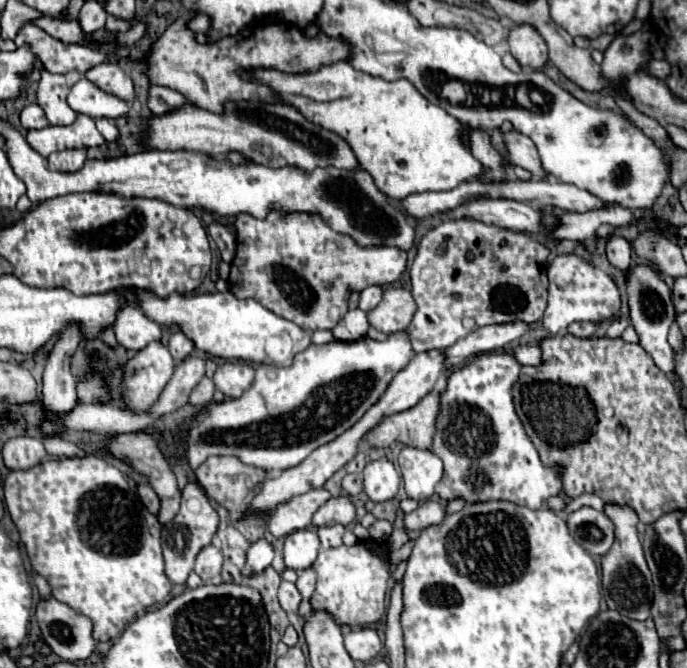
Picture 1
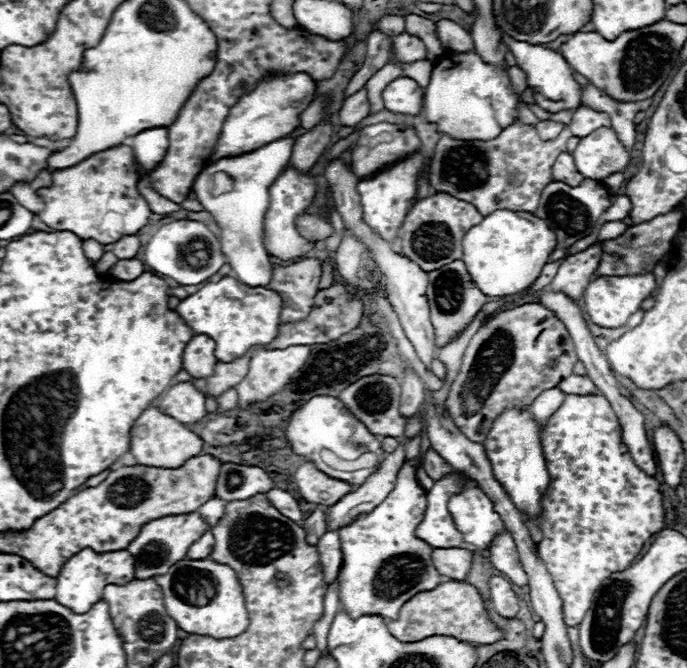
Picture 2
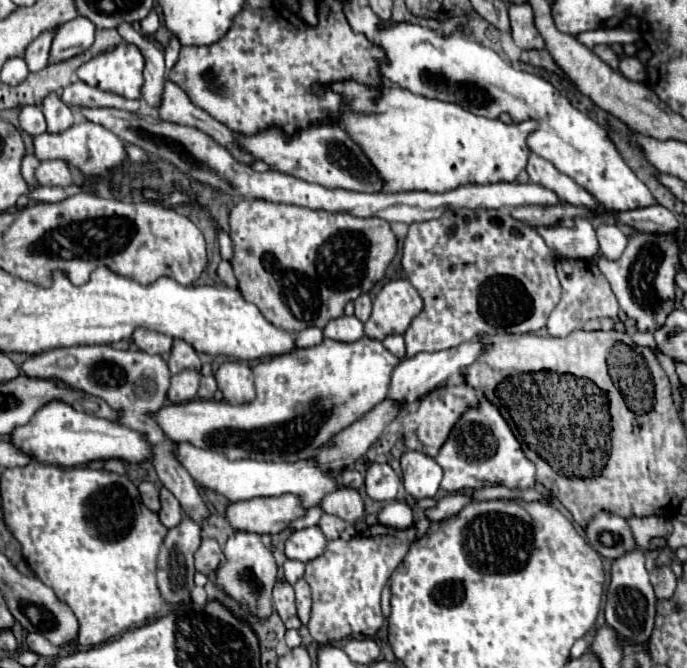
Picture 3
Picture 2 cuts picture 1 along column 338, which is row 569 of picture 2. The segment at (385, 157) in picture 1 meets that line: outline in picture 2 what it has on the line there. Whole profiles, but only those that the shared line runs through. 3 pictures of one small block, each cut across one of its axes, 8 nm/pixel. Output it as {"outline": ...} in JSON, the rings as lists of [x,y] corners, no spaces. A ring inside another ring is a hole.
{"outline":[[[90,548],[80,550],[74,554],[60,570],[58,574],[58,586],[56,586],[56,600],[64,606],[68,606],[76,614],[88,612],[98,600],[102,600],[102,592],[108,584],[128,584],[136,578],[136,560],[128,550],[116,550],[116,552],[94,552]]]}

